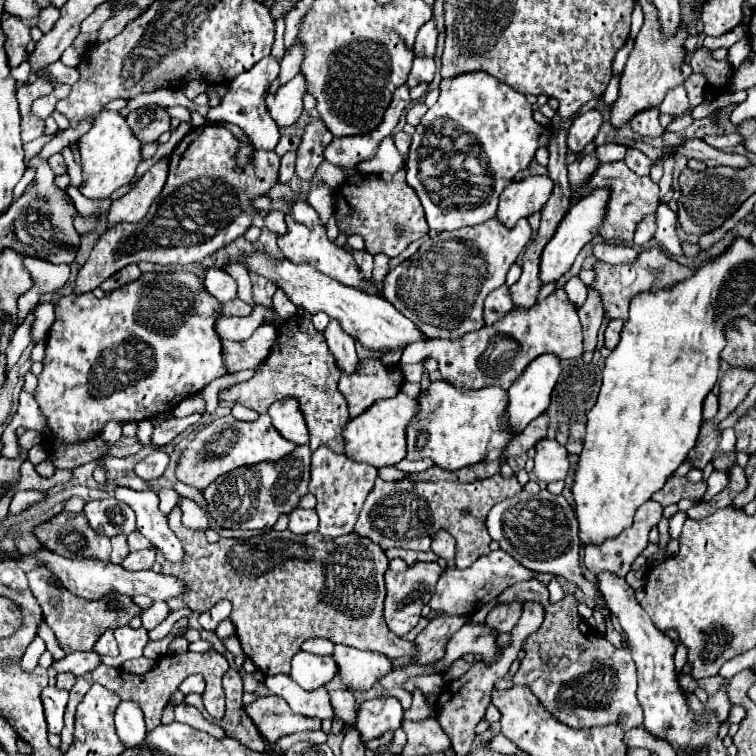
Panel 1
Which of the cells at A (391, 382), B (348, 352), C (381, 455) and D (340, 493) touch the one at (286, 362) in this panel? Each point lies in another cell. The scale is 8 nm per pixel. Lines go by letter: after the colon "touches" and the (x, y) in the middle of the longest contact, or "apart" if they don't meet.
A: touches (343, 395)
B: touches (330, 351)
C: touches (343, 436)
D: touches (329, 449)

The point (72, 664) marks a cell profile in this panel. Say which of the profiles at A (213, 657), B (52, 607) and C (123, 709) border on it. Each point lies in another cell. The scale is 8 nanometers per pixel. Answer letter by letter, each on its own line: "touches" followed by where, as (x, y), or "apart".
A: touches (89, 671)
B: touches (80, 650)
C: apart

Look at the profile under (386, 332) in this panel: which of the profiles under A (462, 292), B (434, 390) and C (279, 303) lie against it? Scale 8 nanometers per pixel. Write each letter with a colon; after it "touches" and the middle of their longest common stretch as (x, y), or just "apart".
A: touches (405, 316)
B: apart
C: touches (287, 297)

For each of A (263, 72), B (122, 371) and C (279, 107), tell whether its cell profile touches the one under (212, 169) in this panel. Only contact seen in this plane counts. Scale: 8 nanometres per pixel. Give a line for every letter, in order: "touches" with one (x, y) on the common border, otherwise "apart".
A: touches (264, 150)
B: touches (82, 293)
C: apart

